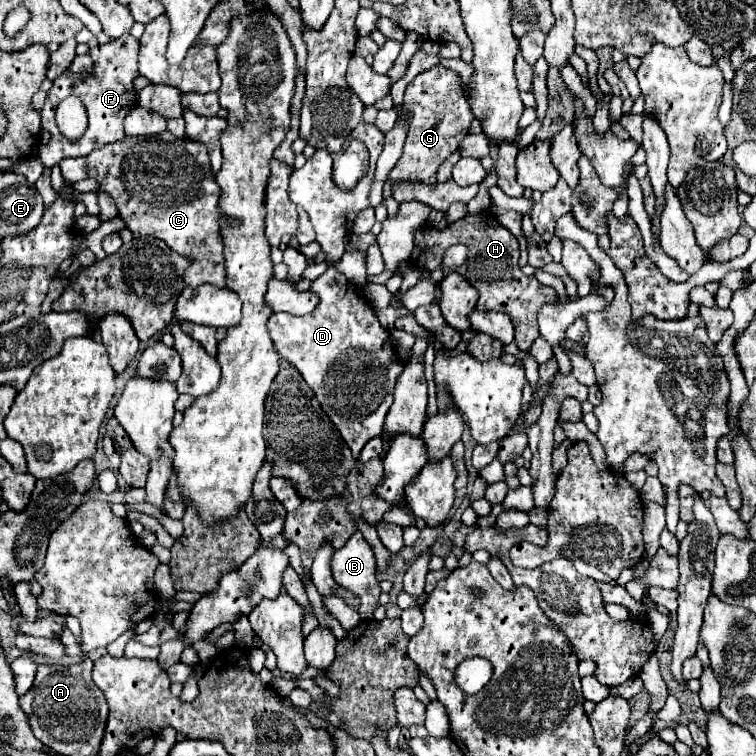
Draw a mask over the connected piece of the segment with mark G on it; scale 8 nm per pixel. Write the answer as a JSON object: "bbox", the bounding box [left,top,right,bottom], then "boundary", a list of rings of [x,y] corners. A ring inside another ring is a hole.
{"bbox":[383,65,475,201],"boundary":[[[441,65],[419,73],[405,91],[403,105],[407,109],[413,109],[413,119],[409,125],[407,141],[403,147],[403,155],[389,173],[389,179],[383,189],[383,201],[393,197],[393,185],[411,181],[411,183],[423,183],[423,185],[435,185],[437,183],[437,167],[455,151],[459,151],[459,145],[463,137],[469,133],[469,125],[475,119],[465,93],[461,91],[461,79],[455,71],[445,69]]]}

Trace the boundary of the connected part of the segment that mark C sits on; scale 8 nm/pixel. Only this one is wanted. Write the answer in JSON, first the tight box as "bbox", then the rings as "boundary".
{"bbox":[61,131,227,289],"boundary":[[[167,131],[159,137],[125,137],[85,157],[63,159],[61,173],[71,183],[85,177],[97,179],[99,187],[115,199],[121,219],[135,237],[161,237],[173,251],[189,257],[191,265],[183,275],[189,287],[195,289],[203,283],[227,287],[221,215],[217,211],[221,187],[213,179],[203,143],[177,139]]]}

